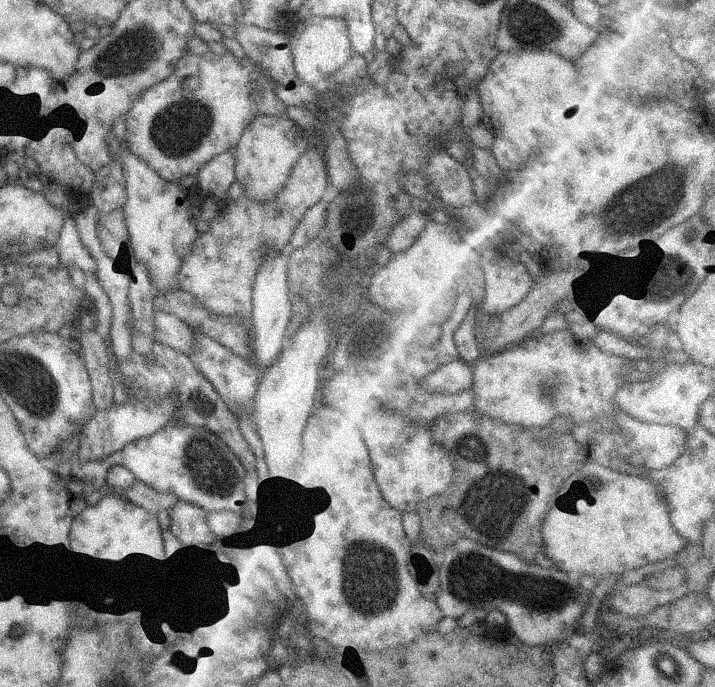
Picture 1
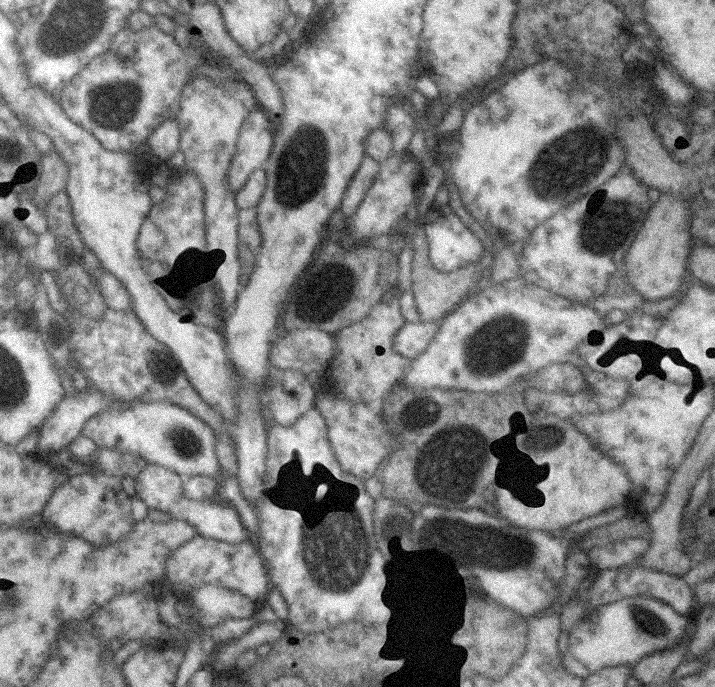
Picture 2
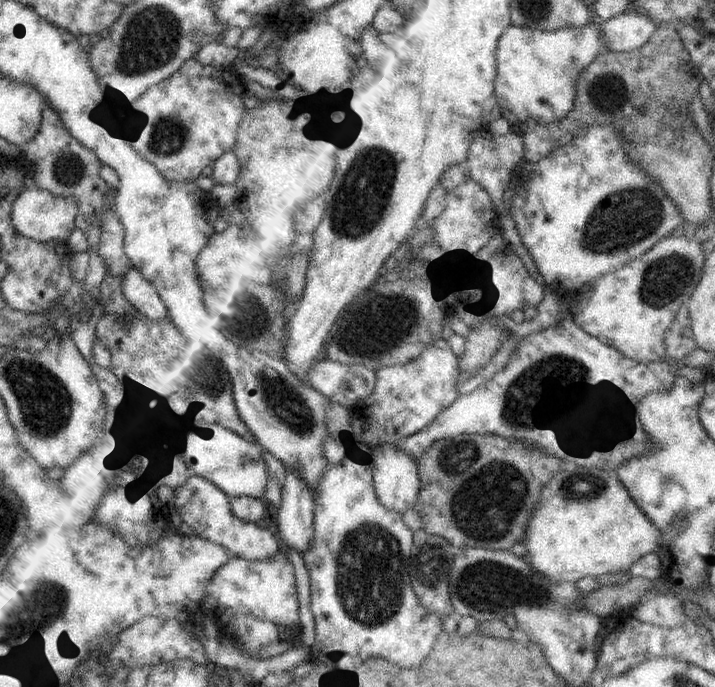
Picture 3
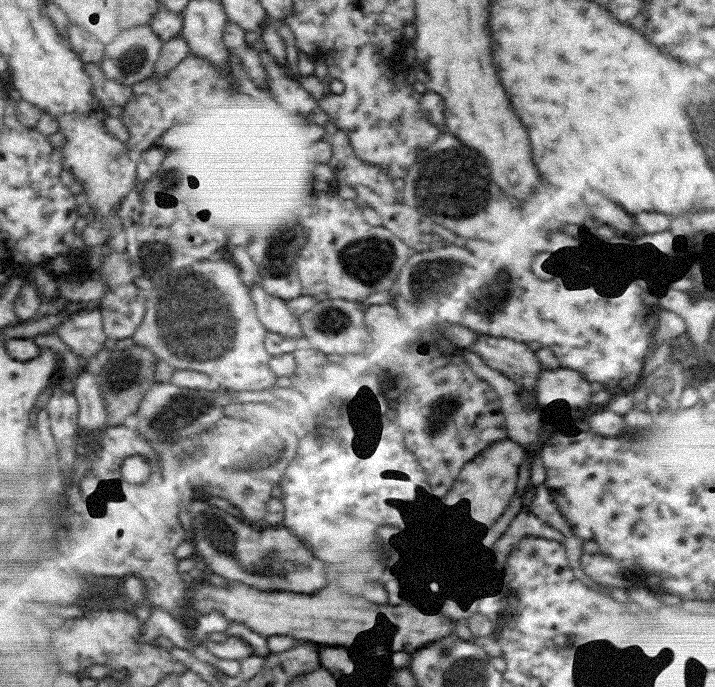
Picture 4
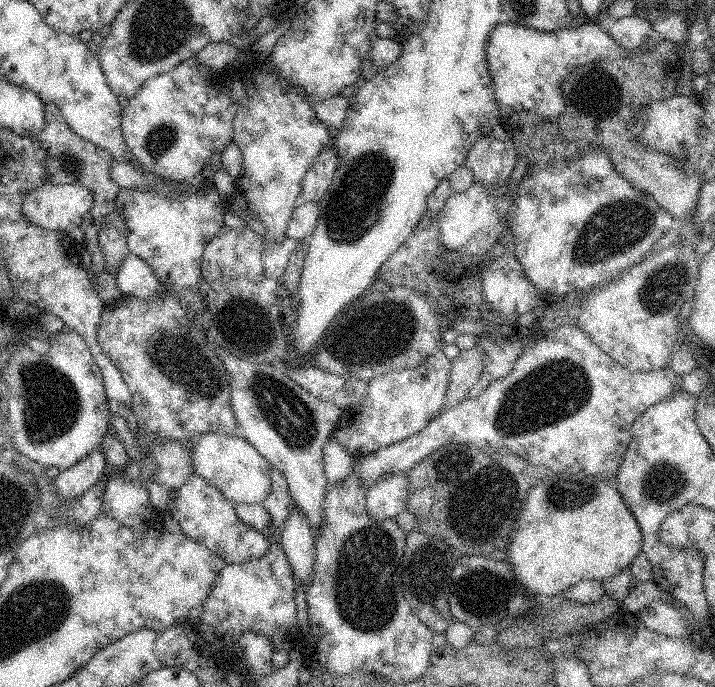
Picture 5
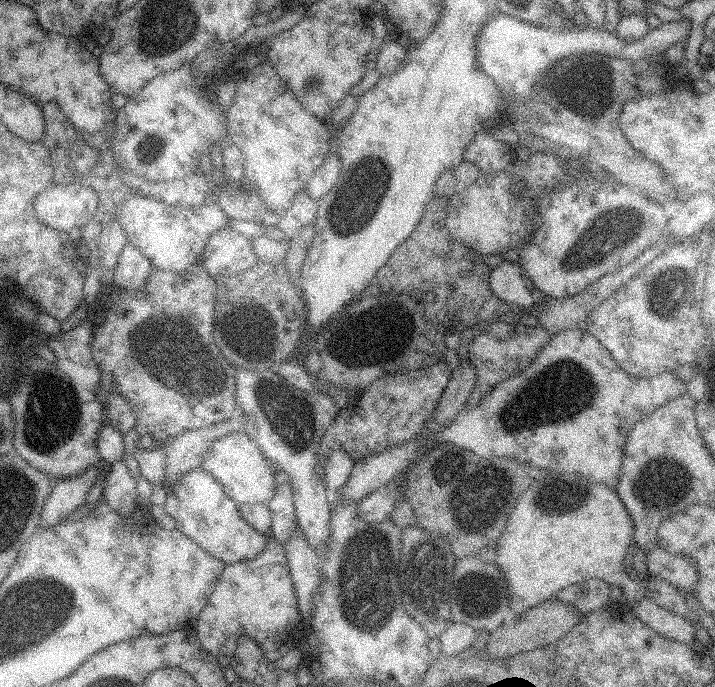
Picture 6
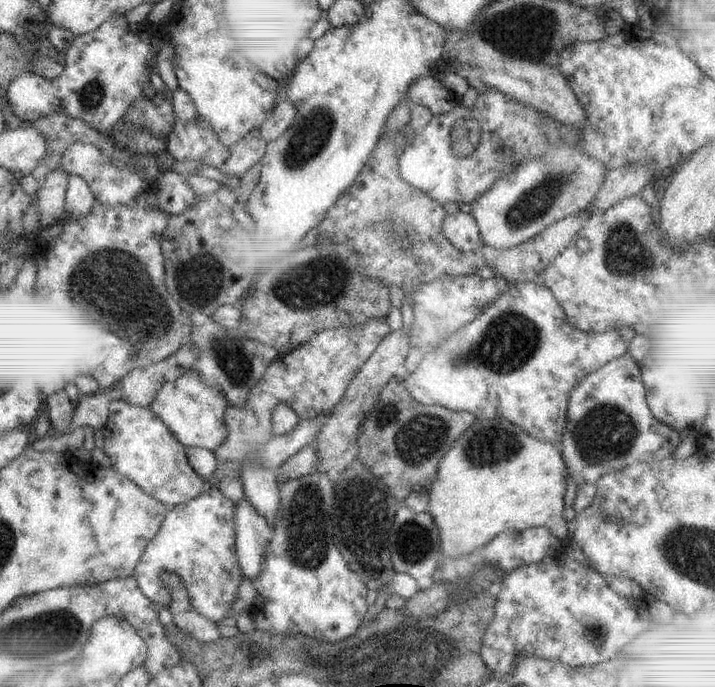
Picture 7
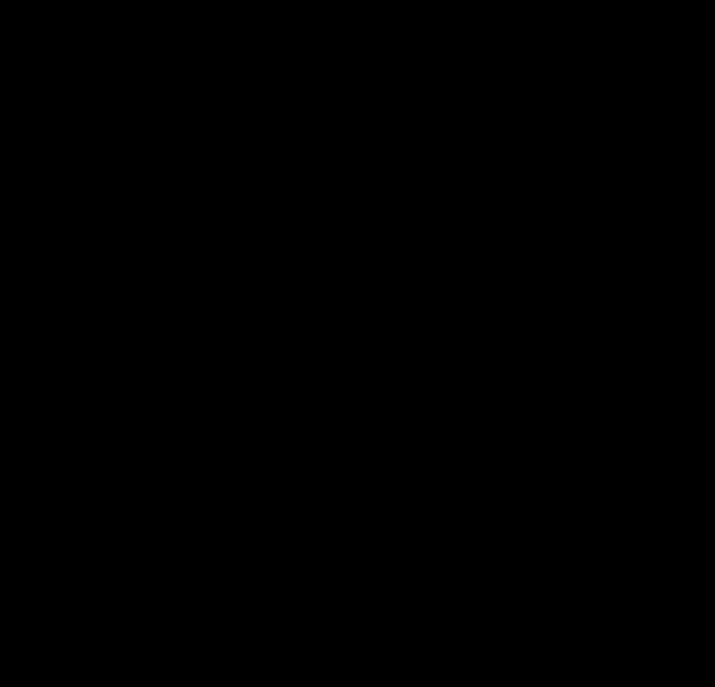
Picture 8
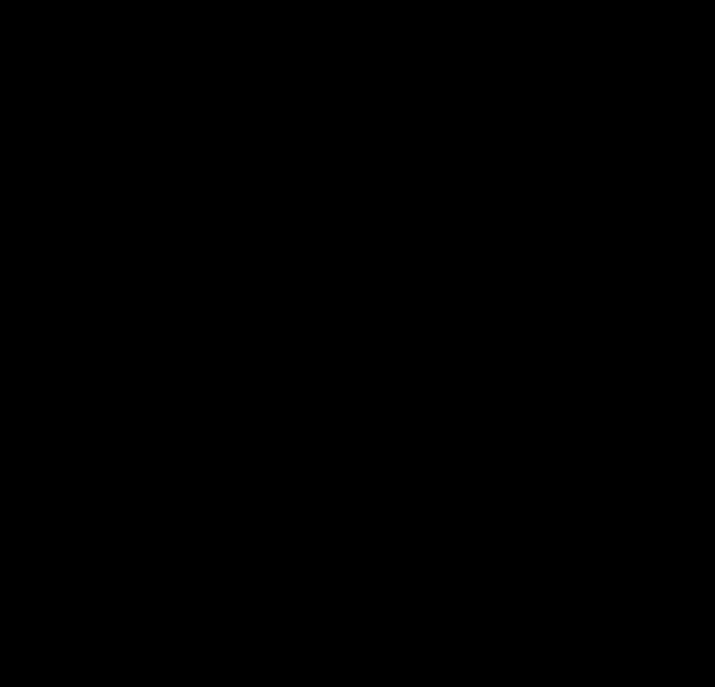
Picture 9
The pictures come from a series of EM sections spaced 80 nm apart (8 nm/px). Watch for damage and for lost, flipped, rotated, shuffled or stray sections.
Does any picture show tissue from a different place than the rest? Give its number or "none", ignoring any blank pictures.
4

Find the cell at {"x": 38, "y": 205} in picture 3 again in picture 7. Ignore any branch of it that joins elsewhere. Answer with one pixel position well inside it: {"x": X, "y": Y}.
{"x": 20, "y": 149}

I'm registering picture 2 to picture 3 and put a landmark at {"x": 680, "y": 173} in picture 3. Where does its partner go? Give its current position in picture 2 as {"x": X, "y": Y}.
{"x": 613, "y": 119}

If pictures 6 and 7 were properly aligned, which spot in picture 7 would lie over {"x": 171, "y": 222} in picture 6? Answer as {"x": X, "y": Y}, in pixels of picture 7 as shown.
{"x": 118, "y": 164}

